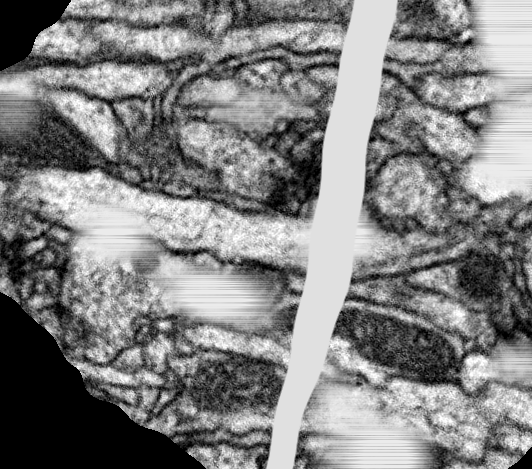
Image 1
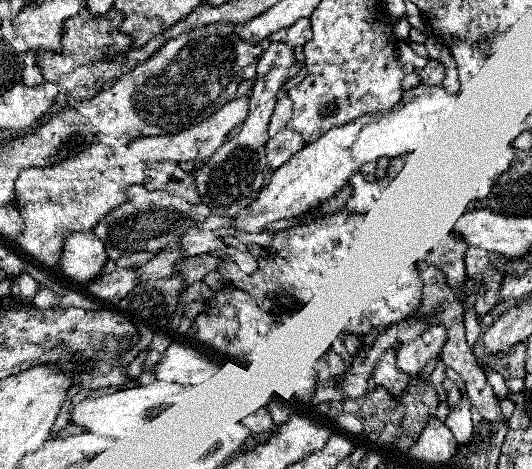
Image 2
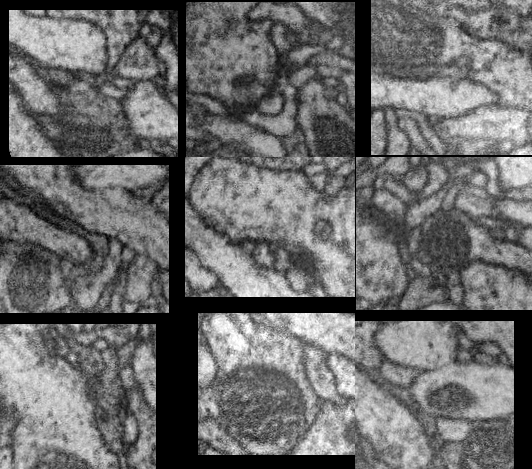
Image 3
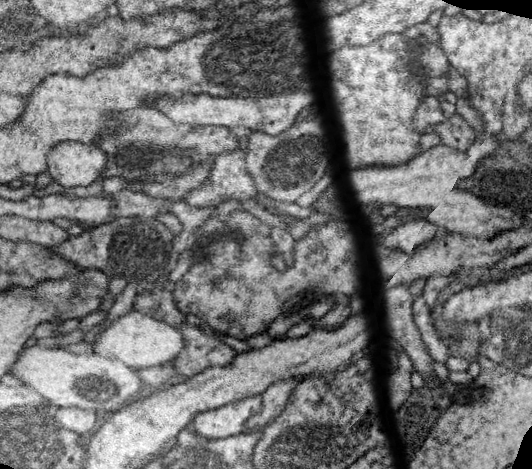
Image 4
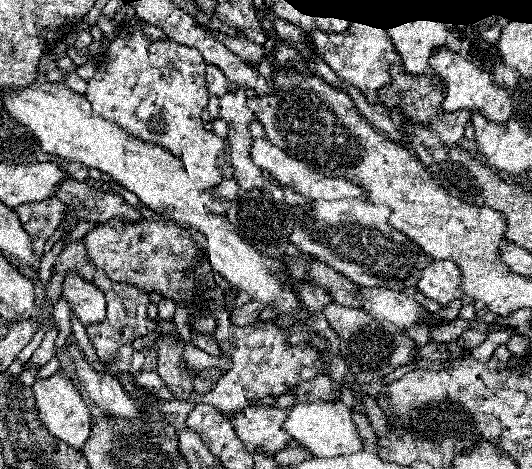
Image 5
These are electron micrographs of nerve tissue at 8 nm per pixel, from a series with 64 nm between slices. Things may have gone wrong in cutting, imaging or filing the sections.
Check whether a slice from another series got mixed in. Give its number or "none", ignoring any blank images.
none

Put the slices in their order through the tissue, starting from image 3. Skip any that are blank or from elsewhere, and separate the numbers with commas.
3, 4, 2, 5, 1

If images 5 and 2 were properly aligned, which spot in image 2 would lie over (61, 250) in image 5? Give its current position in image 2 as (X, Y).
(456, 298)

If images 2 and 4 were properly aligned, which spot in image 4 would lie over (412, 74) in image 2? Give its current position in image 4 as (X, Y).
(437, 131)

